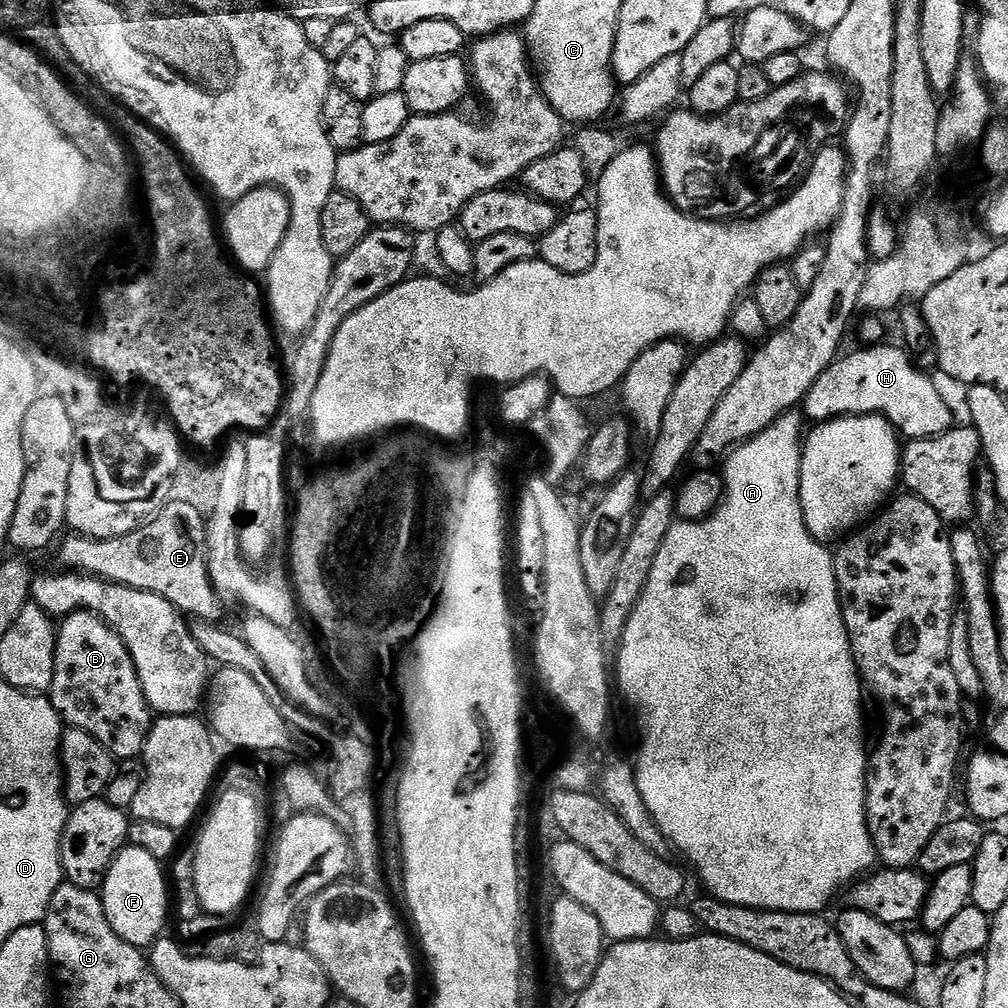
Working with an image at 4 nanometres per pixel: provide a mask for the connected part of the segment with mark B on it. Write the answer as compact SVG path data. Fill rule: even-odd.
M72 612L59 621L50 699L54 710L68 728L86 730L86 734L102 742L102 746L106 746L108 753L117 761L132 762L143 753L148 732L154 723L154 711L144 697L138 670L123 638L95 613Z

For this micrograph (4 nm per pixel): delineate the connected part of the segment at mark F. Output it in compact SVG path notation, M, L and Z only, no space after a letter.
M126 846L116 856L104 880L102 899L110 926L114 926L114 930L126 942L141 950L161 939L163 932L160 931L168 920L168 908L170 912L170 884L165 869L163 872L160 868L163 868L161 861L150 858L146 850Z

